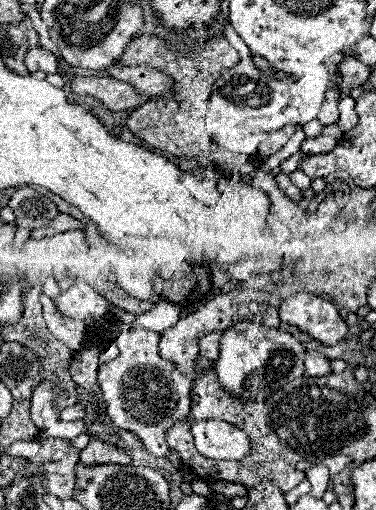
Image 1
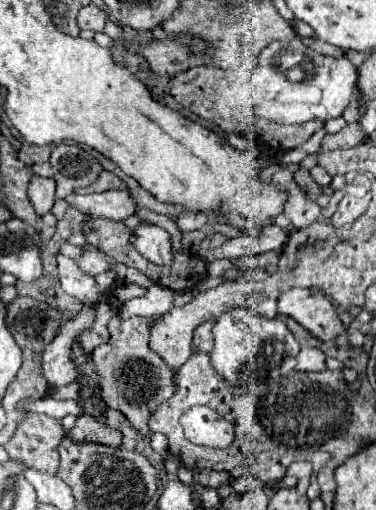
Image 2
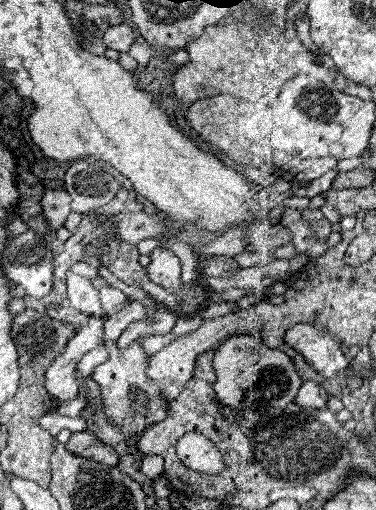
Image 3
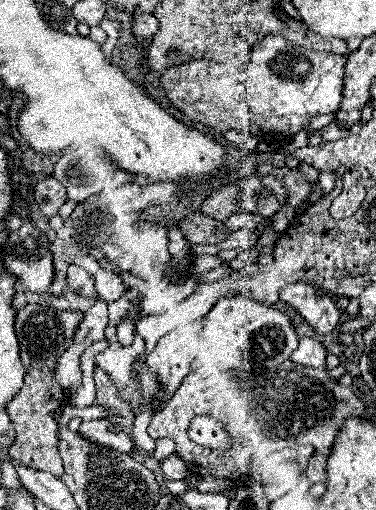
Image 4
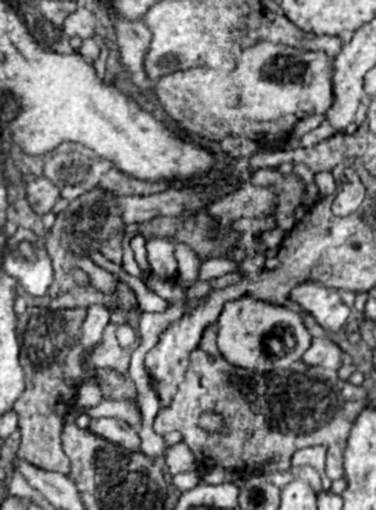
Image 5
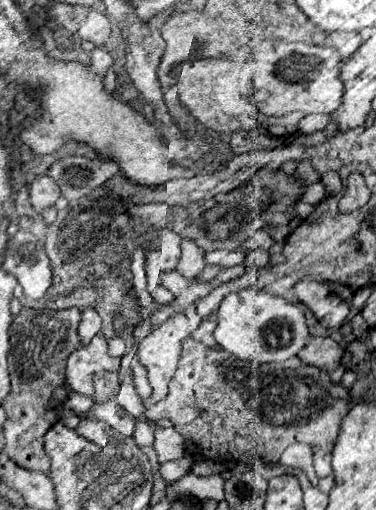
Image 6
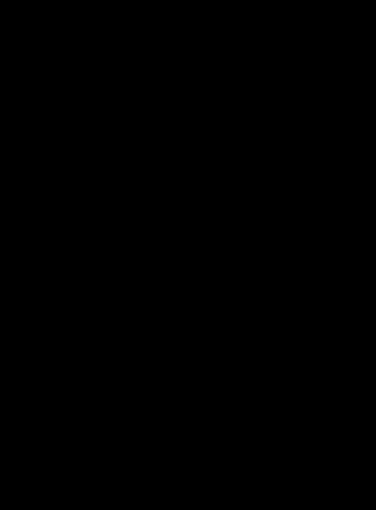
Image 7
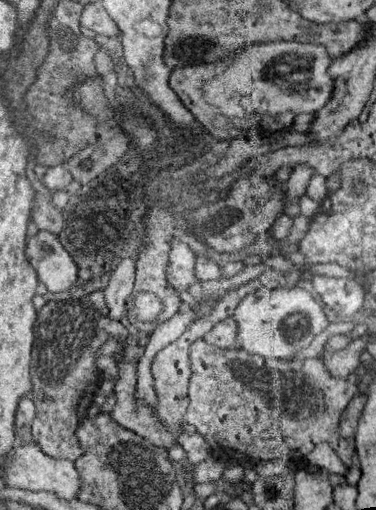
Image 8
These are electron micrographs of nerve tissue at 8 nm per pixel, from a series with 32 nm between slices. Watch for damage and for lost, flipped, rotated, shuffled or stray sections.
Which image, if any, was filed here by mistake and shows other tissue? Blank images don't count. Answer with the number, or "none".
none

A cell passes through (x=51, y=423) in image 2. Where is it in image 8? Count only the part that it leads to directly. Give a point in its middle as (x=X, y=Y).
(x=69, y=334)

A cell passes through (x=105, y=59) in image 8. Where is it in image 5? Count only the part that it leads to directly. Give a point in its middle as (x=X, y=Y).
(x=89, y=49)

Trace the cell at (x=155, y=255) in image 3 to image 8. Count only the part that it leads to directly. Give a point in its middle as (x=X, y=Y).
(x=182, y=259)

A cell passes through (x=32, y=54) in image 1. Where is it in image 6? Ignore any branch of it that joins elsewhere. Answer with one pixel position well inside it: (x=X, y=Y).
(x=97, y=28)

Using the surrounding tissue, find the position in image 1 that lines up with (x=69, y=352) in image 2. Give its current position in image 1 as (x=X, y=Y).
(x=60, y=394)

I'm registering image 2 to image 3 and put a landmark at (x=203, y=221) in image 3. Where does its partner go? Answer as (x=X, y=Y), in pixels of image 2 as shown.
(x=190, y=194)

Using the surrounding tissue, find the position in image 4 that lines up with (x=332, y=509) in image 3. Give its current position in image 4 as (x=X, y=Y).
(x=337, y=464)

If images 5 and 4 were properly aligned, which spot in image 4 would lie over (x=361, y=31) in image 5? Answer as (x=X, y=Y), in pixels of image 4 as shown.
(x=370, y=36)

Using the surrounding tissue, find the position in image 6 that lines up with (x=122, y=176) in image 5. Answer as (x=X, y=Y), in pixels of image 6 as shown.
(x=124, y=183)

